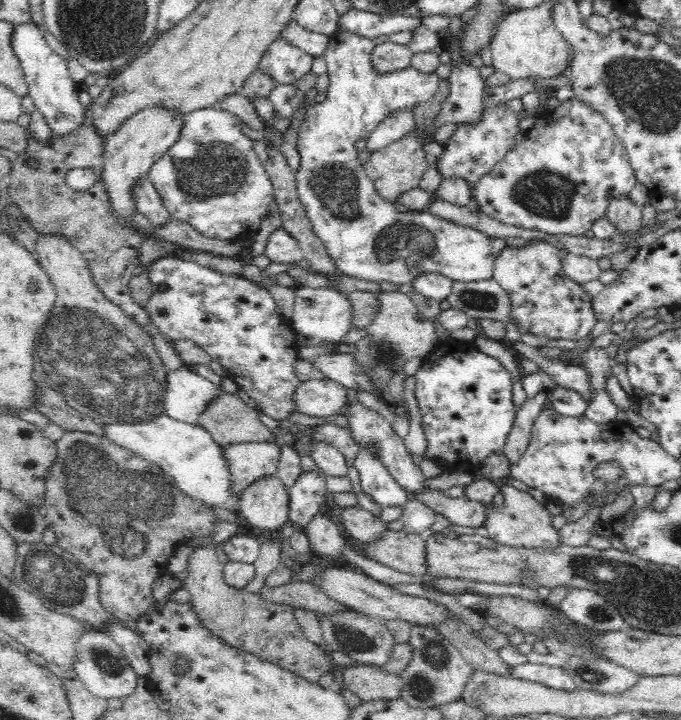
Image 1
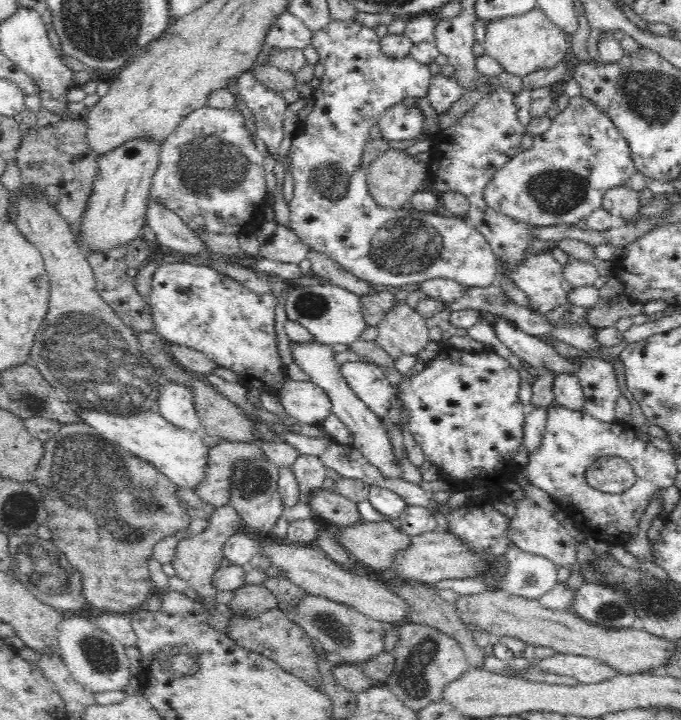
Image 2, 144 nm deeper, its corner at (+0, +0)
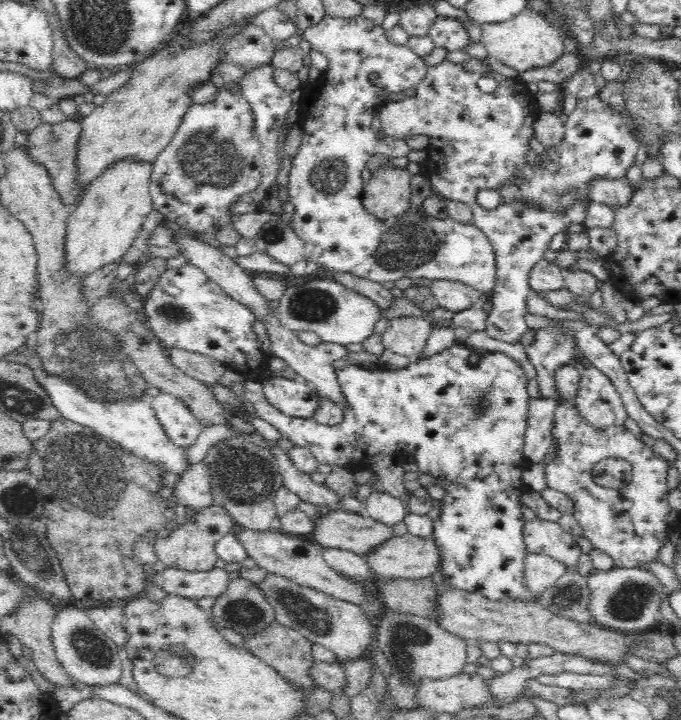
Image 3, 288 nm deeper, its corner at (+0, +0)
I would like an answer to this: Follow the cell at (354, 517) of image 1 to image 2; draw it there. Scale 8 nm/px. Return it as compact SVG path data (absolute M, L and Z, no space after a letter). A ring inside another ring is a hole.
M326 488L310 492L310 508L312 508L314 518L322 520L324 524L352 526L356 522L362 522L358 514L358 504Z

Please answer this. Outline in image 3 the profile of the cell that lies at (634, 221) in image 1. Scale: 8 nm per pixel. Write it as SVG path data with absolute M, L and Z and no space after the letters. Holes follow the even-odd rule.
M624 176L620 180L610 178L594 178L588 182L588 196L592 202L602 202L612 208L626 204L634 194L632 182Z

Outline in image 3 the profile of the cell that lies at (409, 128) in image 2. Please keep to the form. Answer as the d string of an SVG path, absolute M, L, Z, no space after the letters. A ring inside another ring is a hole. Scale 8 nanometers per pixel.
M450 60L430 66L428 74L422 78L422 82L418 82L414 96L408 96L398 102L386 102L380 112L382 130L386 132L388 138L406 140L412 136L428 136L430 148L426 150L428 152L426 176L432 182L432 192L436 196L442 196L444 200L456 200L456 202L464 202L466 206L470 206L472 214L474 214L474 226L490 238L494 252L496 252L498 274L496 274L496 288L494 288L494 296L492 296L492 312L488 316L488 326L484 332L490 338L512 342L512 344L516 344L520 340L520 336L524 334L524 330L528 328L528 324L526 324L528 296L534 292L530 288L530 274L532 274L532 270L536 270L536 264L540 260L544 260L546 252L550 252L552 238L558 234L564 234L568 230L568 216L562 210L546 210L540 204L522 200L522 198L514 198L510 202L502 200L502 204L498 208L486 210L476 202L476 196L482 190L498 192L504 184L510 184L514 180L514 176L518 176L518 172L522 172L524 168L530 166L528 164L528 154L532 150L530 142L536 138L534 124L542 114L544 114L544 110L540 110L540 106L536 102L536 94L530 94L526 82L522 82L520 78L512 78L512 80L502 78L502 74L498 74L496 70L490 70L486 74L470 72L464 68L464 64L450 62ZM480 78L494 78L498 82L496 92L492 92L492 94L480 92L478 90Z

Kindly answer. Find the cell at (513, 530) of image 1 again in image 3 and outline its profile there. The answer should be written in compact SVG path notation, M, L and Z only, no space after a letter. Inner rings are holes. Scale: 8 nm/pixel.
M536 518L536 522L526 522L524 542L528 552L550 556L568 568L576 566L582 554L582 546L574 536L566 534L556 522L544 522L540 518Z

